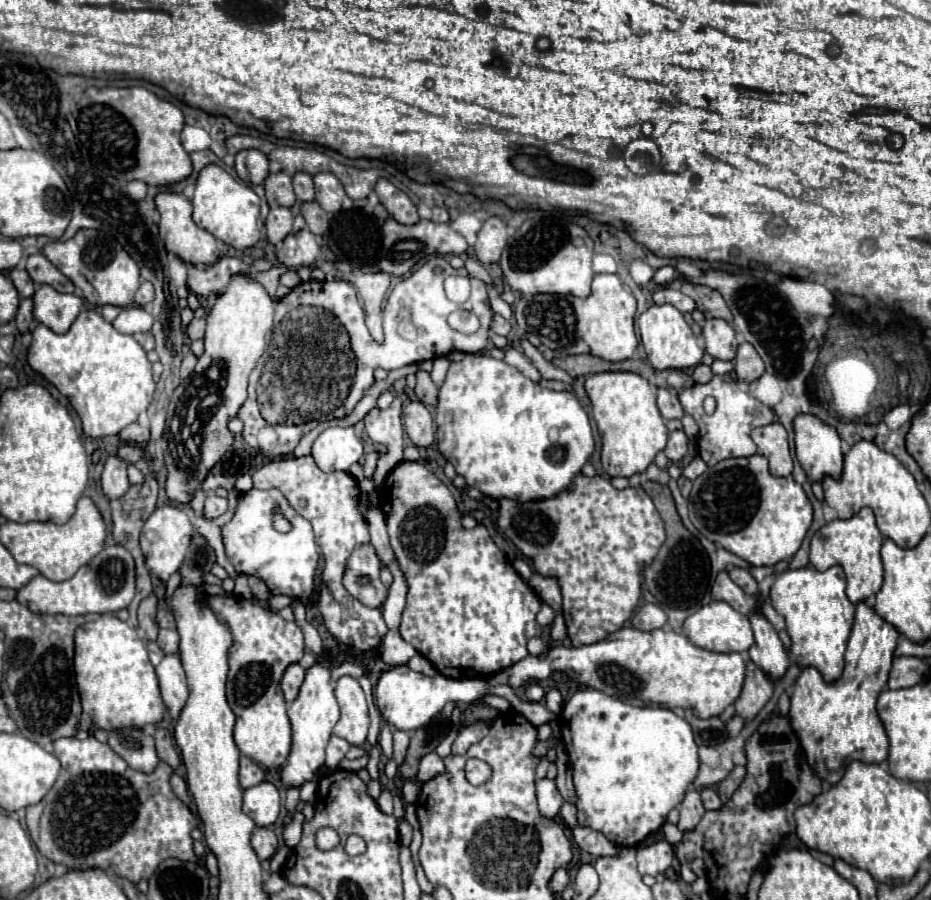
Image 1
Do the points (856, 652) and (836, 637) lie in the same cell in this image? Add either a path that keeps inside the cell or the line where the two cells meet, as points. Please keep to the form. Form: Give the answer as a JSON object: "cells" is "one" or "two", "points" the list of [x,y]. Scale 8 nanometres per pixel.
{"cells":"two","points":[[802,667],[814,666],[821,672],[827,682],[834,682],[842,676],[845,667],[844,655],[855,617],[856,605]]}

